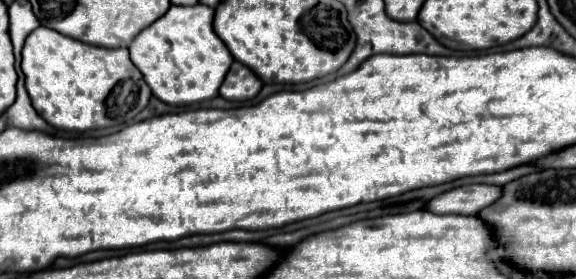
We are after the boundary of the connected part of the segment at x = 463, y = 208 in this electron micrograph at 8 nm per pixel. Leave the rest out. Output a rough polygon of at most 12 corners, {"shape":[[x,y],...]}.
{"shape":[[462,185],[430,199],[432,213],[476,215],[496,185]]}

